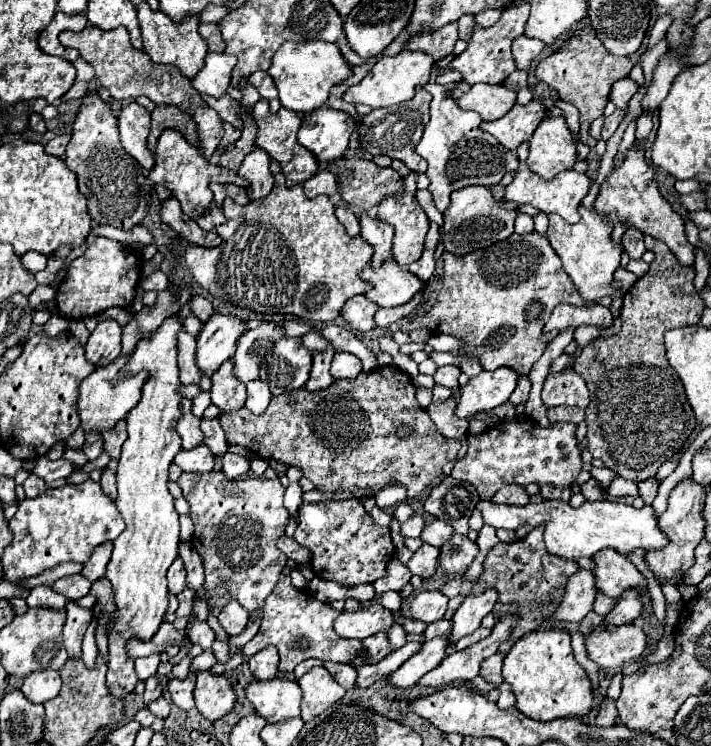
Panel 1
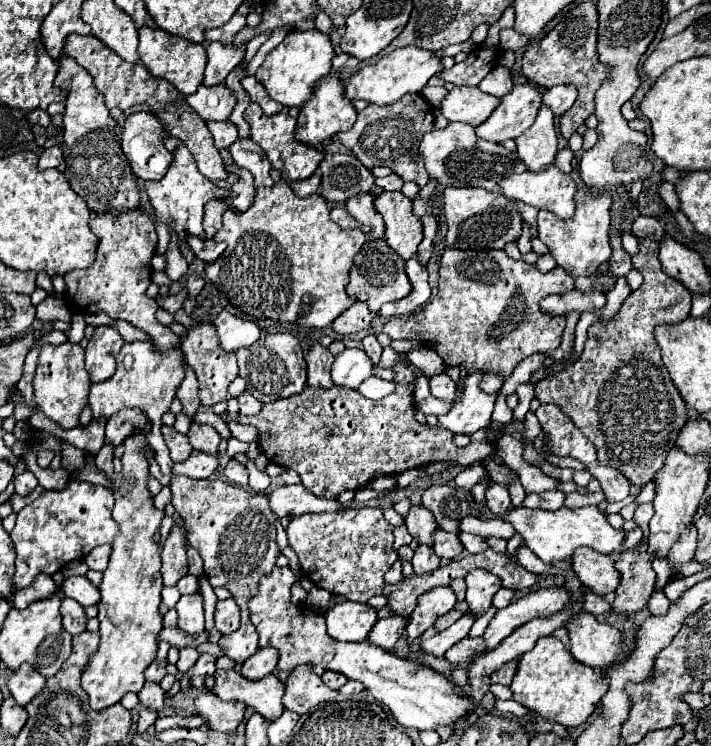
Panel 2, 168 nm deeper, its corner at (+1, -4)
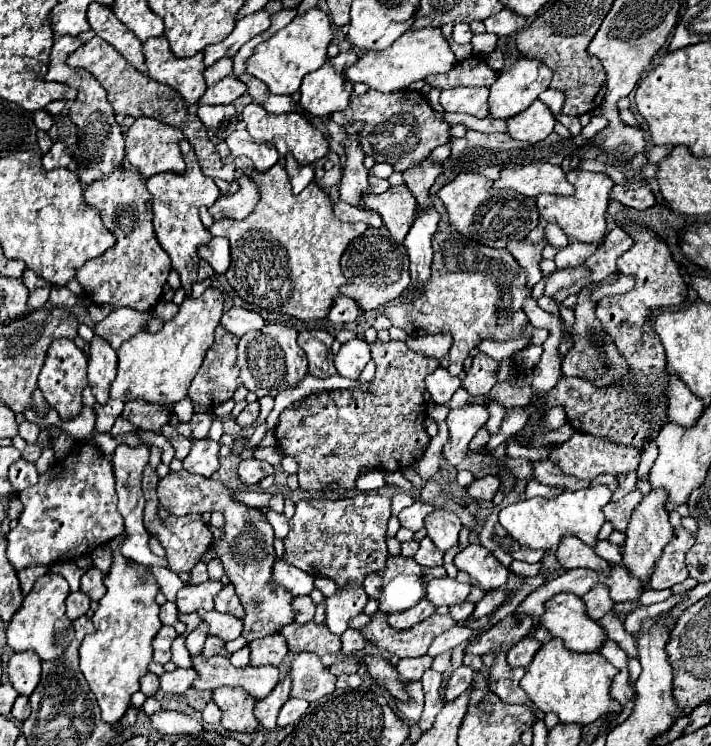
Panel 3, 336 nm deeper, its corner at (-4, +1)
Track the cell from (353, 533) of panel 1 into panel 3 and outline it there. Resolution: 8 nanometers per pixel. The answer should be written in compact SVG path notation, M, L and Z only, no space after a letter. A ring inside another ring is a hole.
M361 493L351 499L305 499L295 503L295 515L289 519L289 535L285 537L285 555L283 561L295 565L297 569L333 579L341 585L363 585L367 573L383 573L387 567L387 523L391 517L391 497L387 493Z

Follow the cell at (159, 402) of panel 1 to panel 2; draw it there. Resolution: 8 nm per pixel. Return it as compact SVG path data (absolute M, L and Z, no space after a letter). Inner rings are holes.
M136 432L124 440L124 456L122 456L122 472L114 480L114 510L112 518L116 520L120 532L112 542L112 556L110 564L104 572L102 584L100 584L100 594L102 600L98 604L98 620L100 620L100 644L98 650L90 656L88 664L82 670L82 688L90 696L90 706L92 710L100 712L106 710L114 704L120 702L120 698L126 692L140 692L146 678L144 670L154 662L156 652L158 652L158 634L162 630L162 614L158 612L160 606L160 590L162 590L162 578L160 578L160 544L154 542L154 534L160 532L160 522L164 518L162 510L156 510L152 506L152 496L146 490L146 480L148 480L148 460L140 446L148 444L142 432Z

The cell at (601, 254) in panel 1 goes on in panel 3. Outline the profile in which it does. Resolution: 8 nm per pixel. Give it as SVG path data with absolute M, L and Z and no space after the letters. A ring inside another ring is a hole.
M583 169L569 171L567 173L567 179L575 185L575 195L573 197L539 195L535 199L537 201L539 215L547 223L559 225L563 229L563 233L571 241L601 245L603 243L603 237L605 237L605 229L607 229L605 213L607 213L607 205L609 205L609 195L611 195L611 189L615 187L613 179L609 175L605 175L605 173L591 173L591 171L583 171Z

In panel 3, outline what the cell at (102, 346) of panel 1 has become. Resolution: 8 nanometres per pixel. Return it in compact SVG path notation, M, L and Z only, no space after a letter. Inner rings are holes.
M93 337L89 343L89 387L97 399L97 403L109 401L109 385L117 373L117 353L103 339Z

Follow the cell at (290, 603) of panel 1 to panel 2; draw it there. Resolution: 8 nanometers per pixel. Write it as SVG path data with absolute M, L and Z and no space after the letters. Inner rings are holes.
M286 566L274 568L258 582L258 594L250 598L250 622L254 624L260 646L274 646L280 650L278 668L294 670L300 664L320 664L326 670L344 674L348 680L358 680L380 702L384 702L396 722L414 730L436 730L438 726L454 728L454 722L472 712L472 702L464 694L454 692L454 684L446 676L402 660L392 652L386 652L368 642L338 642L326 634L324 614L310 610L308 606L294 606L290 602L292 584L300 578Z

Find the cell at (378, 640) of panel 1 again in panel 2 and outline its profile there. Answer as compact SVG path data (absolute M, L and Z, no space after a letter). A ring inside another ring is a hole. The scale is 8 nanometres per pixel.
M388 616L378 620L370 630L374 632L374 644L384 650L390 650L396 644L396 640L402 636L406 626L408 626L408 618L402 616Z

